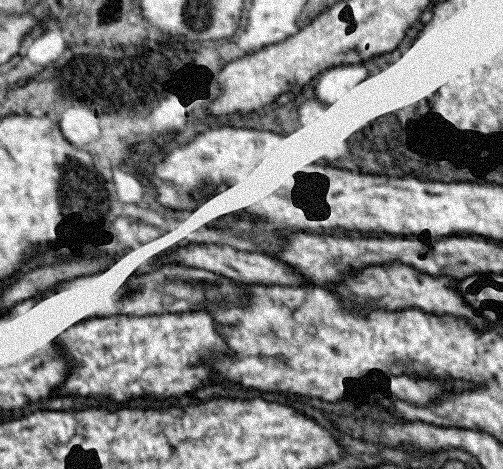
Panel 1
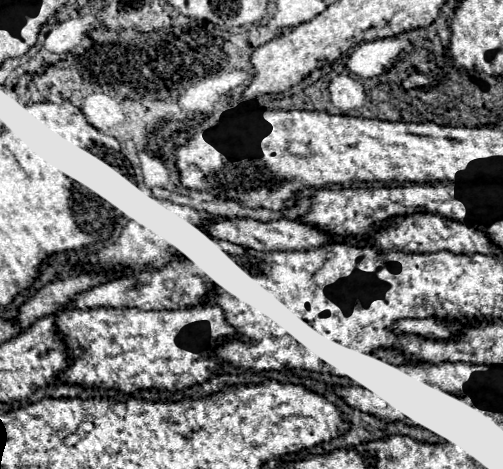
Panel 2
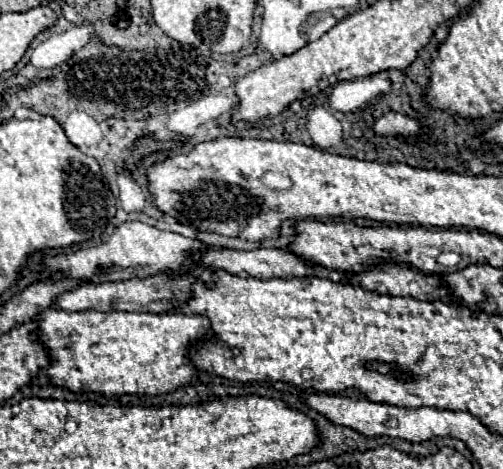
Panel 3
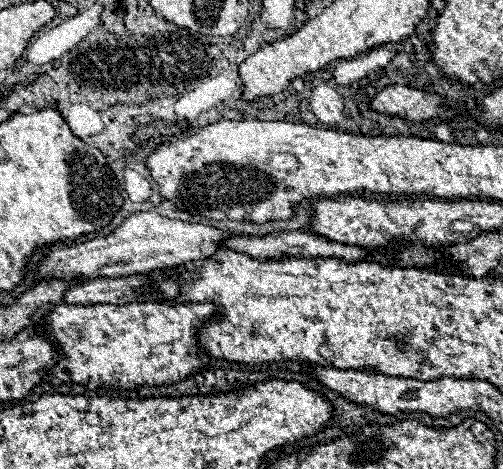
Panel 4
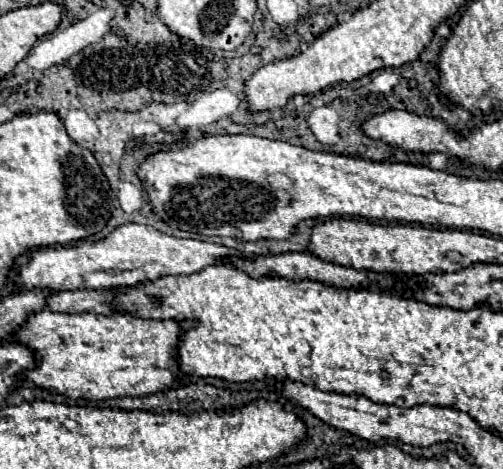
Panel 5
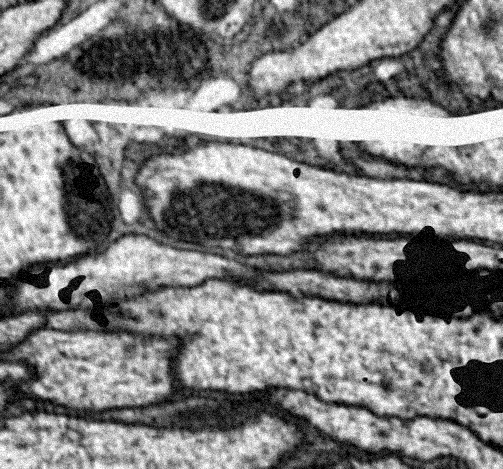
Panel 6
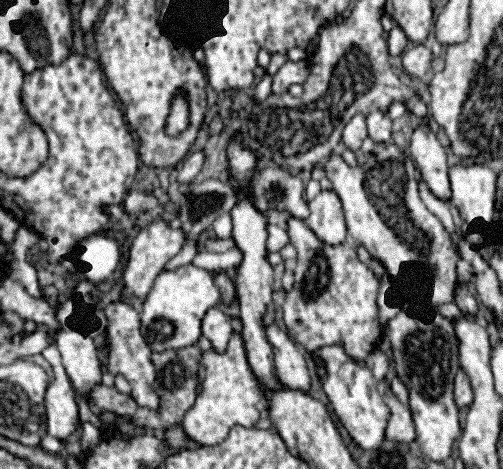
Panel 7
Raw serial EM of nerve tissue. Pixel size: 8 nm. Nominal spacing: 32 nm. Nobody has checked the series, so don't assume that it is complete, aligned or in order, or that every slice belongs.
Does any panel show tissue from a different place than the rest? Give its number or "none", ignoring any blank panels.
7

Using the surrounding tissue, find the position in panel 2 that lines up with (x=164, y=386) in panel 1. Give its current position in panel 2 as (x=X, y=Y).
(x=175, y=378)

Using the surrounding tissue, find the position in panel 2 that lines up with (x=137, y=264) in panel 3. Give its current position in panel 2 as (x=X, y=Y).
(x=147, y=261)

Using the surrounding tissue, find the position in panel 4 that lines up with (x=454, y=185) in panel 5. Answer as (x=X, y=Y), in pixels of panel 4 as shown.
(x=459, y=155)

